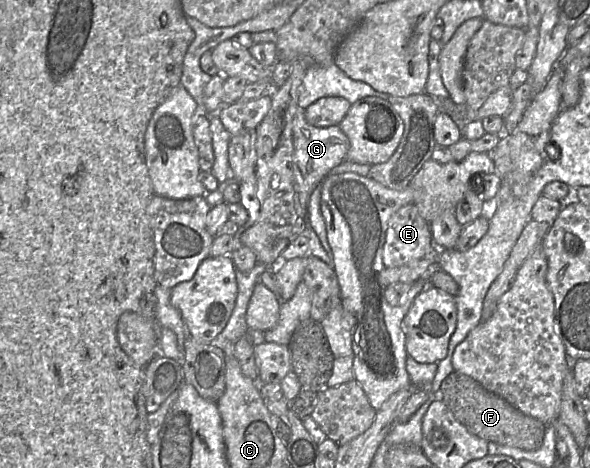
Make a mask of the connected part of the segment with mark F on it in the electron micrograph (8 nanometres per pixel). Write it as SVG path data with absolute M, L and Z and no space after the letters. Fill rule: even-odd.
M453 371L439 386L437 396L470 433L501 445L526 451L538 449L548 425L524 414L502 397L488 391L472 377Z

